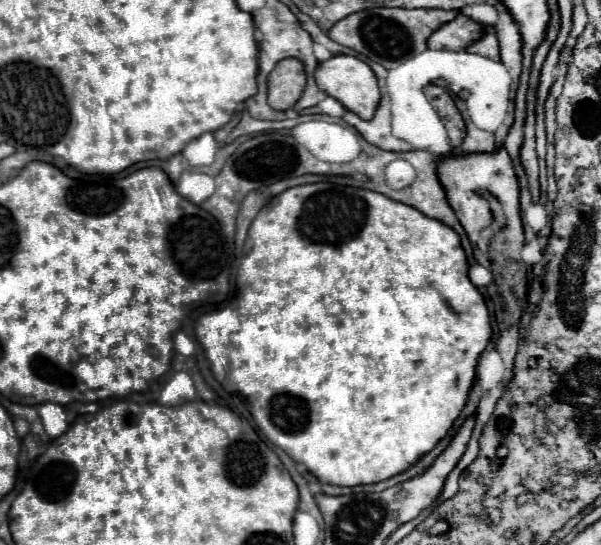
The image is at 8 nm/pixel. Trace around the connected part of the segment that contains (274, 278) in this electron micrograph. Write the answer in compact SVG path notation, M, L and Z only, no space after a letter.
M314 183L298 185L286 189L278 197L272 197L252 221L245 242L242 245L234 243L232 256L222 255L226 259L230 279L236 279L234 299L228 307L204 313L196 321L196 339L210 361L216 381L228 393L238 393L250 401L252 419L262 435L266 435L268 441L280 447L296 463L302 463L316 479L338 487L370 485L390 479L410 469L448 433L466 405L478 357L492 337L484 297L468 279L466 253L454 229L376 191L358 187L340 187L338 191L332 183Z

